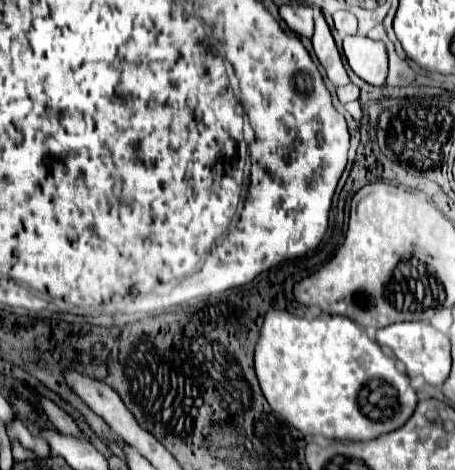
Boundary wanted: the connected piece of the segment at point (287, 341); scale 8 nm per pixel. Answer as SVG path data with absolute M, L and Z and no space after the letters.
M270 310L264 318L254 366L260 388L272 410L284 416L302 434L322 434L324 438L336 440L372 440L400 428L414 414L418 402L410 378L398 372L394 360L346 316L320 314L314 320L306 320L284 310Z

